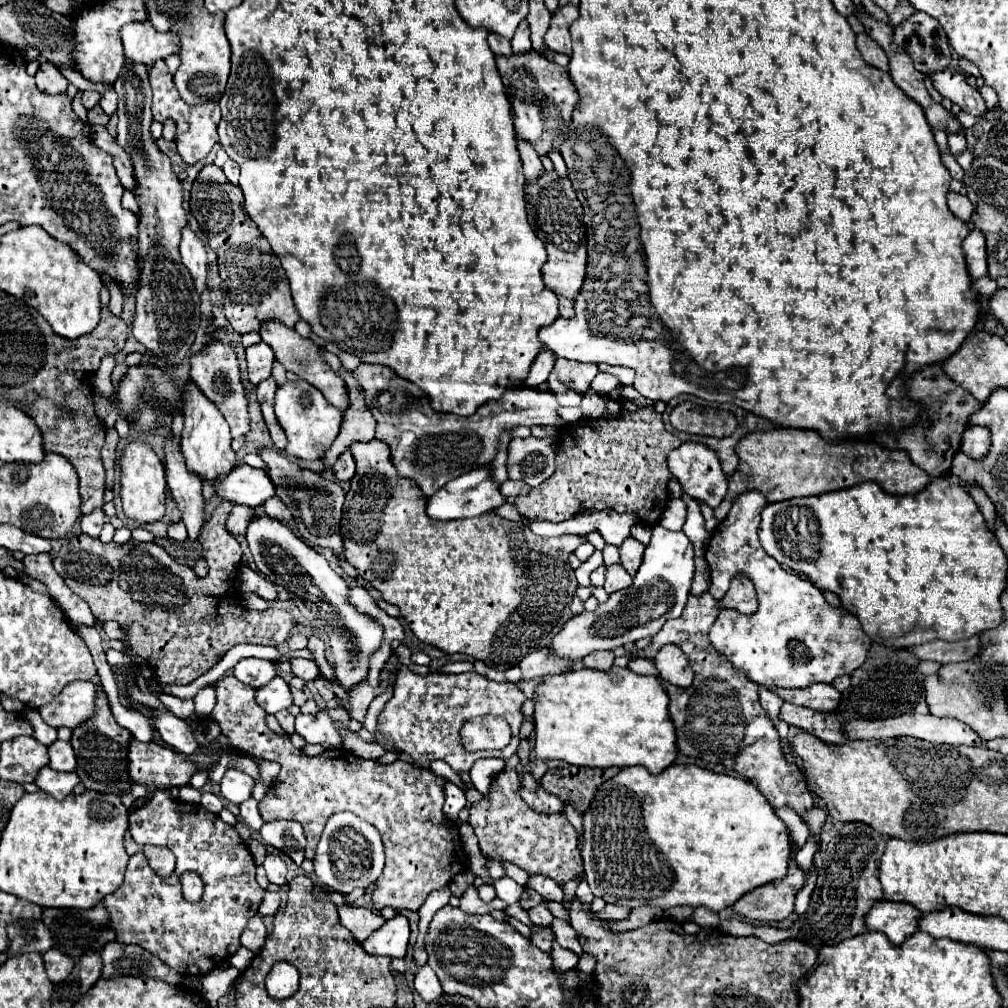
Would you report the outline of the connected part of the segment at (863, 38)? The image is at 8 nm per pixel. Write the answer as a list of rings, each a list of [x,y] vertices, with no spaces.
[[[857,34],[857,50],[861,52],[863,60],[869,66],[875,66],[875,68],[879,68],[883,72],[889,70],[889,60],[887,60],[885,52],[867,34]]]

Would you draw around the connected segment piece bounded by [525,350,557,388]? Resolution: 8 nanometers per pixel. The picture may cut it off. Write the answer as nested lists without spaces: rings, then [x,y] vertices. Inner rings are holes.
[[[541,350],[539,356],[535,358],[533,366],[531,366],[531,372],[529,372],[527,380],[525,380],[525,386],[535,388],[535,386],[547,382],[547,376],[549,376],[551,368],[555,366],[555,360],[557,358],[555,358],[555,354],[551,350]]]

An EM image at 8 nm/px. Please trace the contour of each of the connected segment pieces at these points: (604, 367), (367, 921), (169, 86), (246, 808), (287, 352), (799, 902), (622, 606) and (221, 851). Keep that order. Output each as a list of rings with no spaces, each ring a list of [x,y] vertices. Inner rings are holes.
[[[600,363],[597,368],[599,368],[599,372],[607,372],[617,376],[621,385],[628,386],[633,384],[635,375],[633,369],[623,366],[611,366],[605,363]]]
[[[331,894],[331,900],[339,908],[341,924],[345,928],[349,928],[349,932],[353,934],[353,938],[357,942],[367,940],[367,936],[371,936],[371,932],[375,932],[385,922],[377,912],[371,912],[367,908],[357,908],[357,906],[349,908],[349,906],[343,906],[343,896],[341,894]]]
[[[157,60],[151,70],[151,88],[153,88],[153,118],[157,122],[165,122],[167,118],[171,118],[177,124],[177,132],[175,132],[175,144],[179,148],[179,154],[183,158],[183,162],[187,164],[197,164],[199,160],[203,160],[211,148],[219,142],[217,136],[217,124],[221,120],[221,110],[217,102],[209,102],[207,106],[189,106],[185,104],[173,84],[173,74],[167,70],[163,60]]]
[[[253,798],[243,802],[243,808],[241,808],[239,816],[247,824],[247,828],[251,828],[251,830],[259,830],[261,824],[263,824],[263,820],[259,816],[259,810],[257,810],[257,800],[253,800]]]
[[[271,318],[271,320],[265,320],[263,322],[263,328],[259,330],[261,338],[273,348],[275,352],[275,358],[289,370],[289,372],[295,372],[299,378],[307,380],[309,384],[313,384],[333,406],[337,406],[341,412],[347,408],[347,388],[345,388],[345,382],[339,374],[335,374],[329,364],[323,360],[323,354],[321,354],[321,348],[311,342],[309,338],[303,338],[299,336],[295,330],[283,326],[281,320],[277,318]]]
[[[811,870],[811,876],[809,876],[805,888],[799,890],[797,900],[795,900],[795,914],[803,914],[803,912],[807,910],[807,906],[809,906],[809,896],[811,896],[811,892],[813,892],[813,888],[815,888],[815,876],[817,876],[815,870]]]
[[[663,526],[653,528],[649,546],[645,548],[643,564],[627,590],[615,592],[595,612],[581,612],[573,616],[563,630],[553,638],[551,650],[557,656],[581,660],[595,650],[615,650],[629,646],[639,638],[655,636],[665,620],[679,618],[693,580],[693,544],[683,532],[671,532]]]
[[[163,790],[155,792],[155,796],[149,800],[147,806],[131,812],[129,830],[131,830],[133,840],[139,846],[145,846],[145,844],[167,846],[175,854],[177,866],[171,876],[161,878],[153,872],[143,852],[137,852],[129,858],[123,884],[113,894],[103,898],[103,904],[107,906],[111,914],[111,928],[117,934],[117,940],[127,942],[127,944],[137,944],[149,950],[151,954],[161,958],[167,966],[187,976],[209,974],[221,962],[229,960],[229,956],[241,946],[239,936],[245,930],[249,918],[257,914],[257,908],[265,896],[265,890],[255,880],[255,862],[253,862],[251,852],[245,848],[245,842],[237,834],[235,826],[225,824],[217,814],[205,810],[199,804],[187,804],[187,802],[171,798],[171,794]],[[185,870],[195,870],[201,876],[205,884],[201,902],[187,902],[183,898],[179,878]]]

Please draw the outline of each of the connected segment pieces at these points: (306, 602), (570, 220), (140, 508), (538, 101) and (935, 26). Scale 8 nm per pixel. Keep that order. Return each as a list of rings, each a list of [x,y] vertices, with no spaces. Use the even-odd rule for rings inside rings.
[[[257,512],[247,524],[247,544],[253,556],[257,570],[271,580],[273,584],[283,586],[291,600],[297,604],[301,614],[309,620],[309,626],[321,628],[329,634],[329,644],[335,660],[335,676],[345,690],[351,690],[367,676],[367,658],[381,646],[383,628],[375,624],[369,616],[359,614],[347,602],[347,584],[337,576],[327,560],[307,546],[291,528],[275,518],[269,518],[265,512]]]
[[[543,172],[537,182],[525,184],[525,204],[527,204],[527,214],[529,214],[529,224],[535,230],[535,234],[545,242],[547,248],[547,262],[543,266],[543,282],[549,290],[555,294],[563,294],[567,298],[575,298],[579,294],[579,288],[585,278],[585,264],[587,264],[587,236],[585,236],[585,224],[583,224],[583,208],[579,200],[575,198],[575,192],[571,188],[569,178],[557,176],[557,172]]]
[[[129,442],[119,458],[121,478],[119,478],[119,496],[123,504],[123,512],[127,518],[137,522],[157,522],[165,514],[165,468],[161,458],[153,452],[153,448],[145,442]]]
[[[531,50],[527,54],[513,54],[509,58],[497,56],[497,70],[511,102],[511,116],[517,136],[527,140],[539,154],[559,148],[569,136],[571,114],[577,104],[577,92],[565,68]]]
[[[913,12],[895,26],[895,44],[899,44],[923,74],[945,70],[951,64],[951,48],[941,24],[923,12]]]

